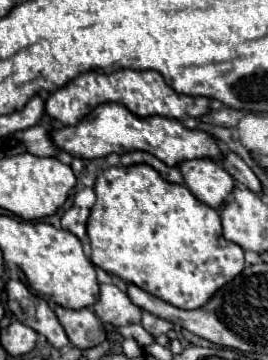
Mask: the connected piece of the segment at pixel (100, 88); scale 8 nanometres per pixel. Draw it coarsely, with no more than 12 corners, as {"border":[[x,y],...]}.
{"border":[[155,70],[85,72],[55,90],[47,114],[75,126],[105,102],[185,120],[209,98],[183,98]]}

